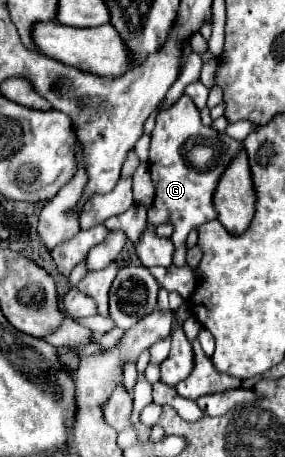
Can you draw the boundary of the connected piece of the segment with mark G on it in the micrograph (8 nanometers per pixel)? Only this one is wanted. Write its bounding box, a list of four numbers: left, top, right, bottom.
[147,96,243,266]

